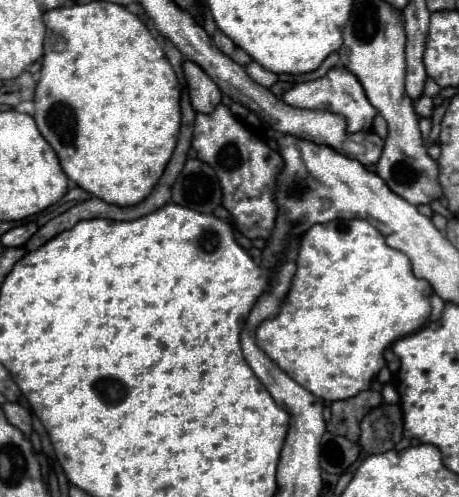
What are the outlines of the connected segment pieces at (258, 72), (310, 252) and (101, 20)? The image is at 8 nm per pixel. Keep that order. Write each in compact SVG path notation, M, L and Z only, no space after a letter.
M257 62L247 64L245 70L247 70L247 74L249 74L257 84L261 84L261 86L265 86L265 88L271 88L271 86L277 82L277 78L279 78L275 72L265 70L265 68L263 68L261 64L257 64Z
M333 220L327 224L313 224L299 242L297 272L291 280L287 298L275 318L267 318L255 330L259 348L297 384L323 400L345 400L367 390L385 366L383 350L397 338L419 330L429 314L429 296L433 288L427 280L413 274L409 258L389 248L383 234L367 220Z
M113 2L55 8L45 14L45 26L43 68L35 90L39 132L59 156L65 174L83 190L115 206L143 202L171 160L181 124L181 90L161 44L135 14Z

